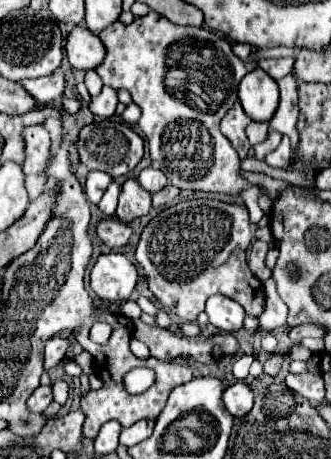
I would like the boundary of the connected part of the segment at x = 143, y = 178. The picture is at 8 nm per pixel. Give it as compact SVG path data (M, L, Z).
M152 167L144 169L144 171L138 175L138 183L140 183L148 193L152 193L152 195L168 185L166 175L164 175L160 169L152 169Z

